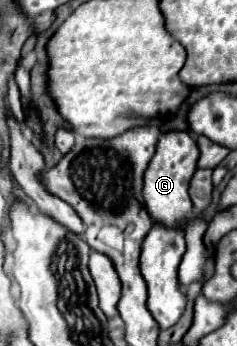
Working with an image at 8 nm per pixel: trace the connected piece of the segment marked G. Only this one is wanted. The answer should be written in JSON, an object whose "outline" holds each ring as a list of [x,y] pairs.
{"outline":[[[166,132],[160,138],[156,154],[150,160],[150,166],[144,174],[144,200],[152,220],[164,224],[166,228],[182,228],[186,234],[188,252],[182,258],[182,264],[178,270],[182,288],[188,288],[192,282],[202,282],[204,264],[208,264],[208,260],[212,258],[208,248],[204,248],[202,244],[204,228],[208,228],[208,222],[198,212],[192,210],[192,200],[188,196],[188,186],[196,172],[196,160],[198,160],[198,146],[188,132]]]}

